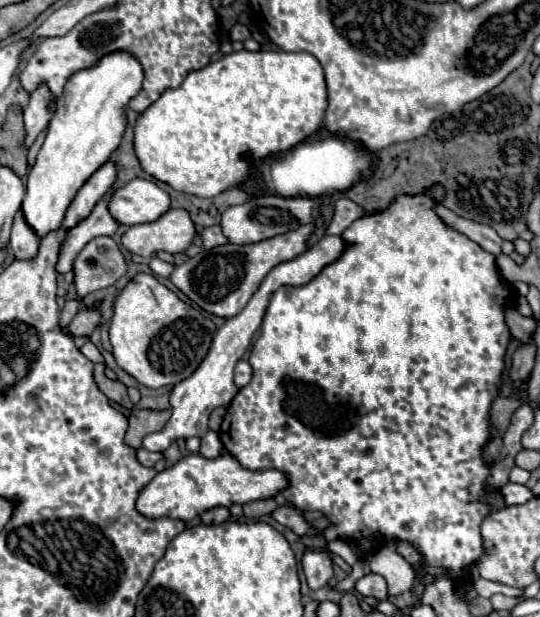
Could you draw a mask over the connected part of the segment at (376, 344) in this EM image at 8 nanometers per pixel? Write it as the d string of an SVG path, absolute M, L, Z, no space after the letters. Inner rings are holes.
M434 187L434 191L430 191L428 195L422 195L422 197L398 197L386 211L378 213L378 215L372 215L372 217L366 217L366 219L358 219L350 225L350 229L346 229L342 233L342 237L346 239L348 247L344 251L344 255L334 261L332 265L324 267L322 273L318 277L314 277L308 285L302 285L302 287L280 287L272 299L270 299L270 305L268 305L268 311L264 315L264 321L262 321L262 327L260 327L260 335L252 347L252 353L250 353L250 365L254 369L254 375L252 375L252 381L242 387L238 391L238 395L232 399L230 407L228 407L228 413L222 421L222 427L220 427L220 441L224 443L226 451L238 459L238 463L250 471L260 471L260 469L278 469L282 471L288 479L290 479L290 487L284 491L284 495L300 509L300 511L322 511L334 525L330 529L324 531L324 539L326 541L334 541L336 537L340 535L346 535L346 537L352 537L352 539L358 539L360 535L364 537L374 537L378 543L388 543L388 541L410 541L412 545L418 547L420 553L424 553L426 561L430 565L436 565L436 567L448 567L452 571L458 581L464 581L464 575L462 575L462 567L466 565L472 565L478 561L478 555L482 553L482 535L478 535L478 527L482 523L482 519L488 515L488 507L484 503L480 503L480 499L486 495L486 489L484 489L484 481L488 477L488 467L484 465L482 461L482 447L488 443L488 431L490 431L490 425L488 425L488 411L490 411L490 405L492 401L496 399L498 395L498 379L500 379L500 373L504 369L504 353L506 353L506 345L508 345L508 339L510 339L510 333L508 333L508 327L504 323L504 313L502 313L502 307L510 303L512 299L512 305L516 303L516 289L512 287L510 289L510 283L502 279L498 267L496 267L496 257L486 253L478 243L466 239L462 233L454 231L454 229L448 229L432 211L434 203L440 201L442 197L442 189L440 187Z

